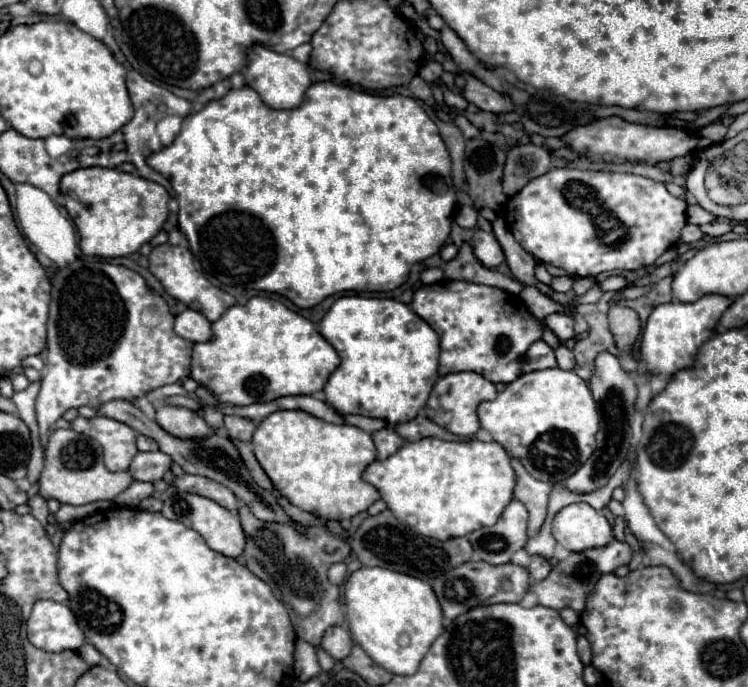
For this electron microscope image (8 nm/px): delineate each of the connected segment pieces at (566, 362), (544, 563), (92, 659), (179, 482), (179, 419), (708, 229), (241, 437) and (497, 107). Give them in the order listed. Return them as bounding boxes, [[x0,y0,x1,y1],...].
[[556,345,576,369],[528,555,552,581],[78,643,100,665],[174,473,238,511],[156,405,212,437],[700,219,732,237],[224,415,256,441],[464,77,512,115]]

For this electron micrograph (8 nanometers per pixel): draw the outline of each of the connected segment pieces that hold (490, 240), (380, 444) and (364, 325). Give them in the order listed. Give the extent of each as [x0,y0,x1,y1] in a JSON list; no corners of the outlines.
[[470,229,504,269],[372,427,404,459],[320,295,440,423]]

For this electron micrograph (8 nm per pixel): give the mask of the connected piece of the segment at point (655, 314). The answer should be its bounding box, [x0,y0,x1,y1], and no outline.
[640,295,730,377]

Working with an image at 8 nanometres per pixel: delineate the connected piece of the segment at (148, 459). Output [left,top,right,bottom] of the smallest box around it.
[130,451,172,483]

